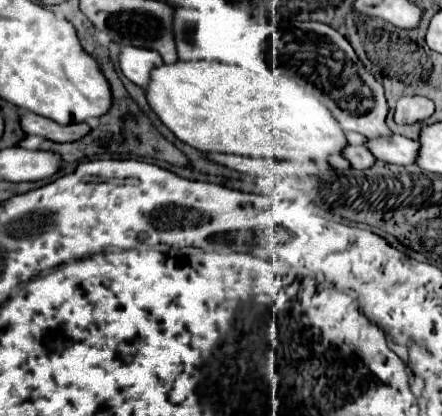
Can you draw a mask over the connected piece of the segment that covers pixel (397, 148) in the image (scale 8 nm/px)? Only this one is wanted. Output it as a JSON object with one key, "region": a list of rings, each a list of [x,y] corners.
{"region":[[[395,133],[391,137],[369,139],[367,149],[379,161],[393,163],[393,165],[413,165],[415,157],[419,157],[419,141],[413,141]]]}

